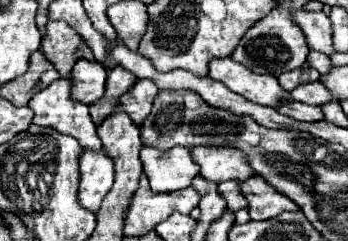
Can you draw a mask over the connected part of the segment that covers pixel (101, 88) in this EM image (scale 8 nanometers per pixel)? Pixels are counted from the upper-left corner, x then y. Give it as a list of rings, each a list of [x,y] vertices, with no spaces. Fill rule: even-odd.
[[[77,62],[69,74],[71,96],[75,102],[83,102],[87,106],[97,102],[105,92],[105,78],[107,72],[99,62]]]

